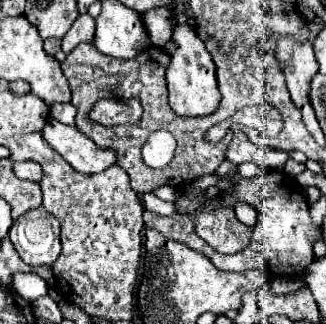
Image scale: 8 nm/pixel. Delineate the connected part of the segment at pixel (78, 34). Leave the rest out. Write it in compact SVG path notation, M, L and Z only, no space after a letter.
M79 16L73 22L71 30L65 34L65 38L61 40L61 50L65 54L69 54L77 44L91 42L93 34L95 34L95 19L91 18L91 16Z

